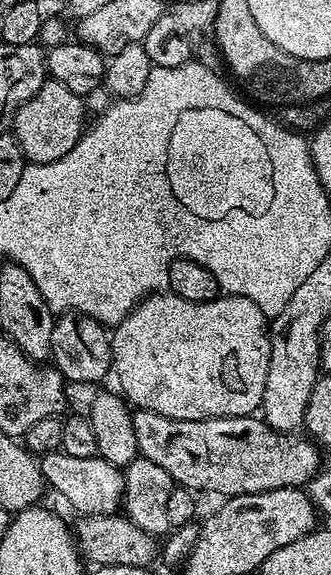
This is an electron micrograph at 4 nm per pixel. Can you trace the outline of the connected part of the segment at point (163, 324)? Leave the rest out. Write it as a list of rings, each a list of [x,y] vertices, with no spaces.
[[[159,291],[143,297],[130,313],[127,313],[118,325],[113,326],[110,338],[110,360],[113,376],[118,376],[117,388],[131,406],[141,410],[150,410],[174,420],[207,420],[209,417],[248,417],[259,412],[264,383],[268,379],[268,359],[270,358],[270,330],[266,314],[247,297],[231,297],[219,295],[213,301],[196,303],[188,299],[180,299],[175,293]]]

